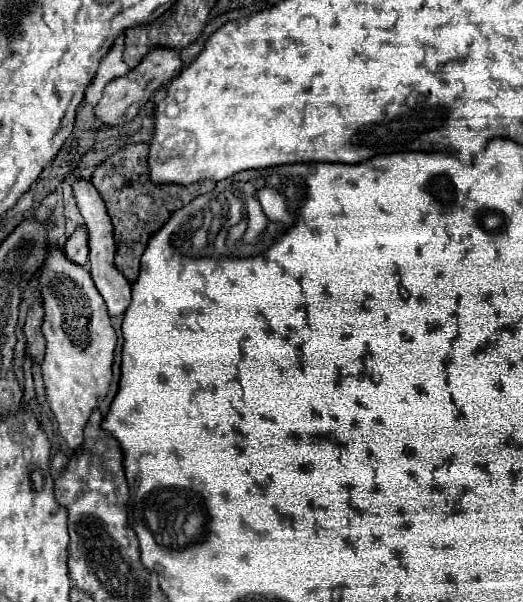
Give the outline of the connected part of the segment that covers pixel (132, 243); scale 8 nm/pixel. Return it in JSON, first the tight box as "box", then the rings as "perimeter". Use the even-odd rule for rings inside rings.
{"box":[91,143,215,283],"perimeter":[[[133,143],[125,149],[111,155],[103,165],[99,165],[91,177],[91,183],[99,191],[99,195],[105,201],[107,213],[115,227],[115,243],[117,243],[117,255],[115,263],[117,269],[133,283],[139,277],[139,261],[147,247],[147,241],[153,233],[157,233],[167,219],[187,203],[199,197],[203,191],[211,191],[215,187],[215,181],[201,181],[193,185],[177,185],[177,183],[153,183],[147,169],[147,153],[149,143]]]}

